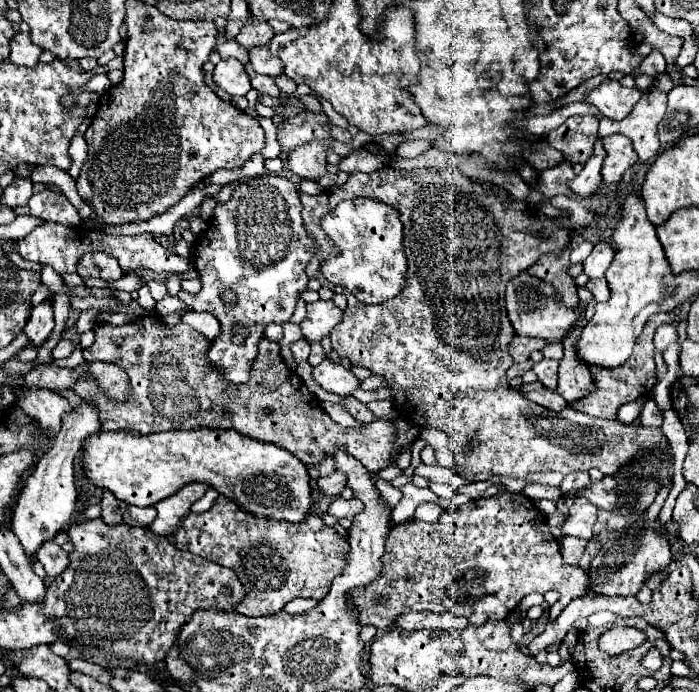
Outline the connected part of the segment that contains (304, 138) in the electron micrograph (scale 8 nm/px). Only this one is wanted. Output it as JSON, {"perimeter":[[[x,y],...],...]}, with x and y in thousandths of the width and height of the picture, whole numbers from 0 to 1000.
{"perimeter":[[[428,156],[425,168],[405,173],[399,191],[399,208],[405,220],[416,220],[422,211],[439,208],[451,199],[471,199],[471,176],[465,165],[448,165],[436,156]]]}

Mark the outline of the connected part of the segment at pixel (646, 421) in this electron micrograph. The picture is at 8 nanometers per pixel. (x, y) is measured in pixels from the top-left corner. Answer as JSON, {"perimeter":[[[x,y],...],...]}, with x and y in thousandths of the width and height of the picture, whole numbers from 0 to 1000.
{"perimeter":[[[928,575],[928,578],[923,581],[914,607],[917,607],[920,616],[931,616],[931,618],[943,618],[943,616],[946,616],[948,604],[946,604],[946,595],[940,592],[940,584],[937,584],[934,575]]]}

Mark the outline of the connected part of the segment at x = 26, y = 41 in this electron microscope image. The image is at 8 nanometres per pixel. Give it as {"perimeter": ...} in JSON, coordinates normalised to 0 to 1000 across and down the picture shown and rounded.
{"perimeter":[[[24,46],[24,52],[16,55],[13,69],[16,69],[13,87],[19,92],[24,92],[24,95],[39,95],[39,98],[50,95],[53,84],[59,78],[59,69],[44,61],[44,55],[41,55],[39,46]]]}

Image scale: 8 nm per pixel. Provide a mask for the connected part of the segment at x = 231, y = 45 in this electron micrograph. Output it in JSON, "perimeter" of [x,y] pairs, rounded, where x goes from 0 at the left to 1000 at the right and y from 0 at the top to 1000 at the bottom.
{"perimeter":[[[325,58],[319,61],[316,66],[310,66],[310,75],[313,81],[322,87],[322,84],[339,84],[345,92],[353,92],[356,90],[356,72],[348,69],[345,64],[339,64],[336,58]]]}

